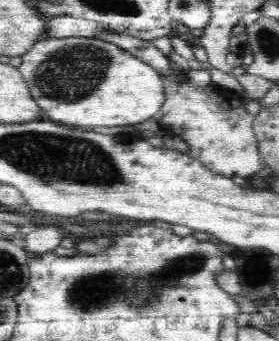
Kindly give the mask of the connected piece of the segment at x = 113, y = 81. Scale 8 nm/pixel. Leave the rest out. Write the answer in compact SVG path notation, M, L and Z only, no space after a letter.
M44 37L21 57L17 68L45 119L76 128L140 124L158 115L165 101L160 73L97 37Z

